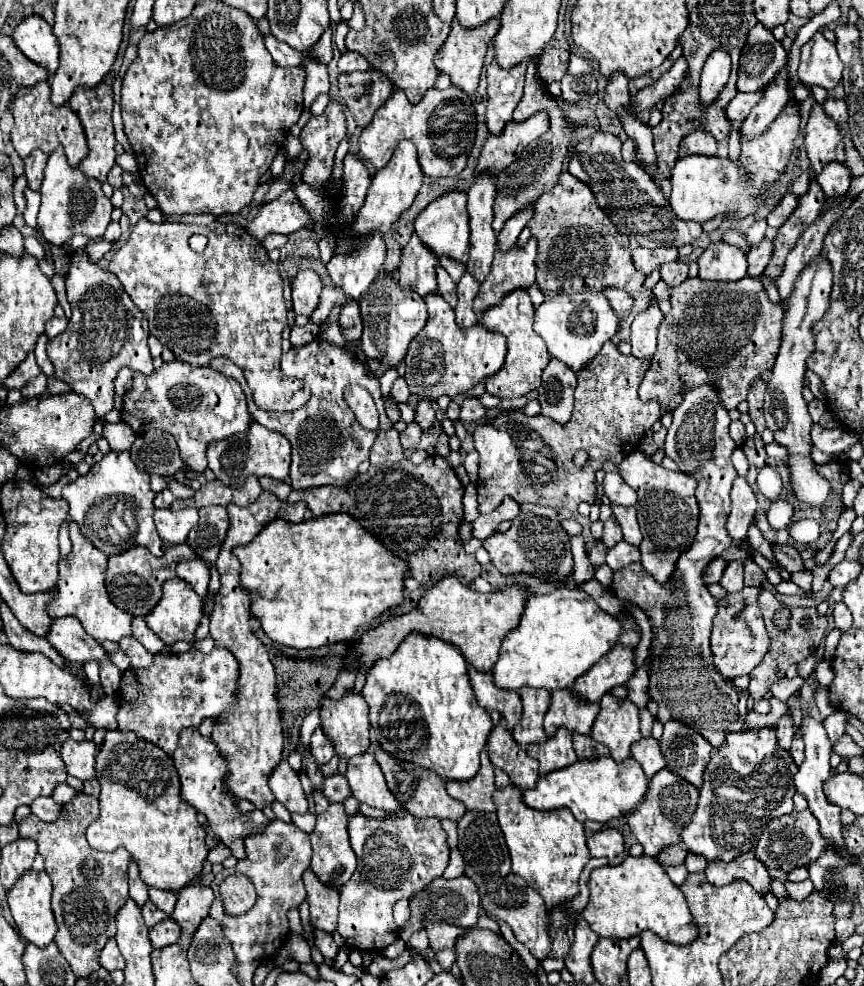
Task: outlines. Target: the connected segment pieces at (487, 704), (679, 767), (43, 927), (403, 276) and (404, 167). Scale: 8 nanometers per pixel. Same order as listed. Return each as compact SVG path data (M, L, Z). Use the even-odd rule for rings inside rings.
M469 669L469 679L477 697L477 703L483 709L493 709L499 711L505 721L507 721L507 729L511 731L523 715L523 707L521 707L521 697L515 691L503 691L499 687L495 687L491 673L481 673L475 669Z
M669 721L663 729L661 751L671 773L701 789L703 773L711 759L711 745L699 733L687 725Z
M29 871L7 893L7 899L9 899L9 907L11 907L11 913L13 913L13 919L17 923L21 937L27 943L33 943L37 947L47 947L57 933L55 915L51 911L51 879L47 877L47 873L45 871L41 871L41 873Z
M417 235L403 247L401 265L399 265L399 285L413 289L421 297L427 293L437 293L435 267L439 261L433 253L427 253L427 247L419 241Z
M401 141L389 161L387 167L379 169L371 181L371 187L367 191L365 203L361 207L361 211L355 217L355 223L351 227L351 233L357 235L367 235L371 231L379 231L379 233L387 233L389 227L401 217L403 211L407 211L419 189L423 185L423 171L419 169L419 161L417 161L417 149L411 141Z

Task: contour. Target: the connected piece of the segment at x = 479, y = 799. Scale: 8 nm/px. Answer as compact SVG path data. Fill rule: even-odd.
M485 749L481 753L481 769L471 781L447 781L447 793L473 811L485 813L495 811L491 799L493 791L495 791L495 773Z

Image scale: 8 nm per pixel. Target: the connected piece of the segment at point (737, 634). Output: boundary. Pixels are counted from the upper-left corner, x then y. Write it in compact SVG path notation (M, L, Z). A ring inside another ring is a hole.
M745 587L739 593L731 593L717 603L719 611L713 619L711 631L711 653L715 667L727 679L735 679L739 675L749 675L765 657L769 649L769 637L763 625L763 617L759 611L757 595L761 587Z

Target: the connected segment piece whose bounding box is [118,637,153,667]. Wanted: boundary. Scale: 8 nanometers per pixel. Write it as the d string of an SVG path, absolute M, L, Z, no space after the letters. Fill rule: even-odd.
M125 637L118 642L119 648L129 657L131 657L131 665L133 667L147 667L151 665L151 659L153 655L149 655L143 645L139 645L139 641L135 641L135 637Z

